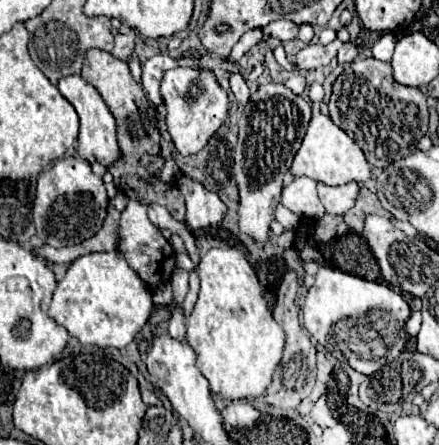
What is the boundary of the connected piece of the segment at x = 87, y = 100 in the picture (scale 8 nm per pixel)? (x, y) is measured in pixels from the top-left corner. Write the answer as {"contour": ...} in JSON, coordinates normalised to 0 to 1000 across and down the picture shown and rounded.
{"contour":[[[185,169],[144,173],[130,196],[134,196],[139,213],[171,240],[171,249],[185,267],[185,294],[180,294],[180,312],[175,312],[175,348],[198,357],[203,366],[221,362],[239,375],[257,371],[276,353],[267,308],[262,308],[262,267],[257,267],[253,249],[244,245],[239,227],[230,222],[230,213],[221,209],[221,200],[212,191],[203,191]]]}

